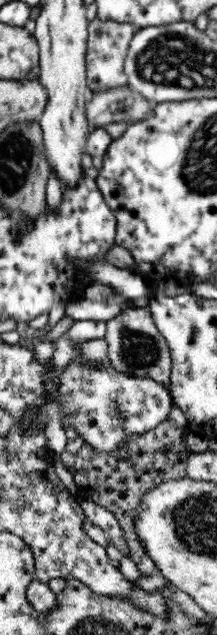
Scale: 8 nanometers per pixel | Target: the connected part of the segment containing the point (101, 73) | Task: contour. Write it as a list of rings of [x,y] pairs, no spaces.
[[[95,17],[88,25],[86,53],[86,80],[90,91],[106,90],[107,88],[128,85],[128,77],[124,72],[124,59],[129,42],[138,30],[130,23],[117,23],[110,19]]]

